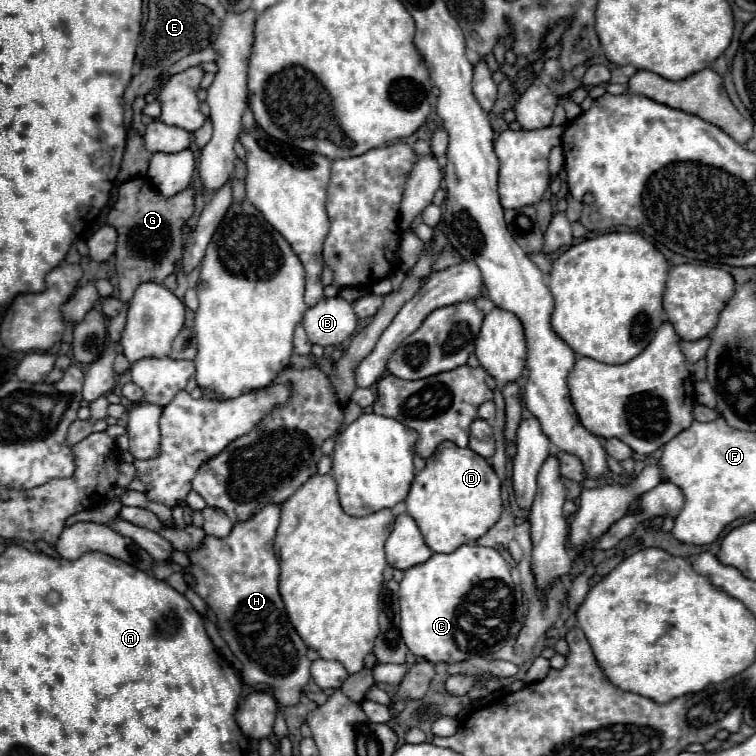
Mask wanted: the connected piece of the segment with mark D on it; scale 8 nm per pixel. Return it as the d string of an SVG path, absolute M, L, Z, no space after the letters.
M443 442L435 454L427 460L427 466L415 476L411 490L405 498L407 514L417 522L427 546L433 552L453 552L465 542L475 542L481 538L501 516L501 482L495 470L485 458L473 454L469 447L459 448L453 442Z

